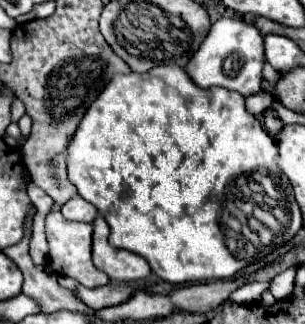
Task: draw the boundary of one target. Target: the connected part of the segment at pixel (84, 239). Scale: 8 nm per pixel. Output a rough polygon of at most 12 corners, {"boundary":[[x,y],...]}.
{"boundary":[[46,215],[50,269],[102,287],[92,263],[92,225]]}

